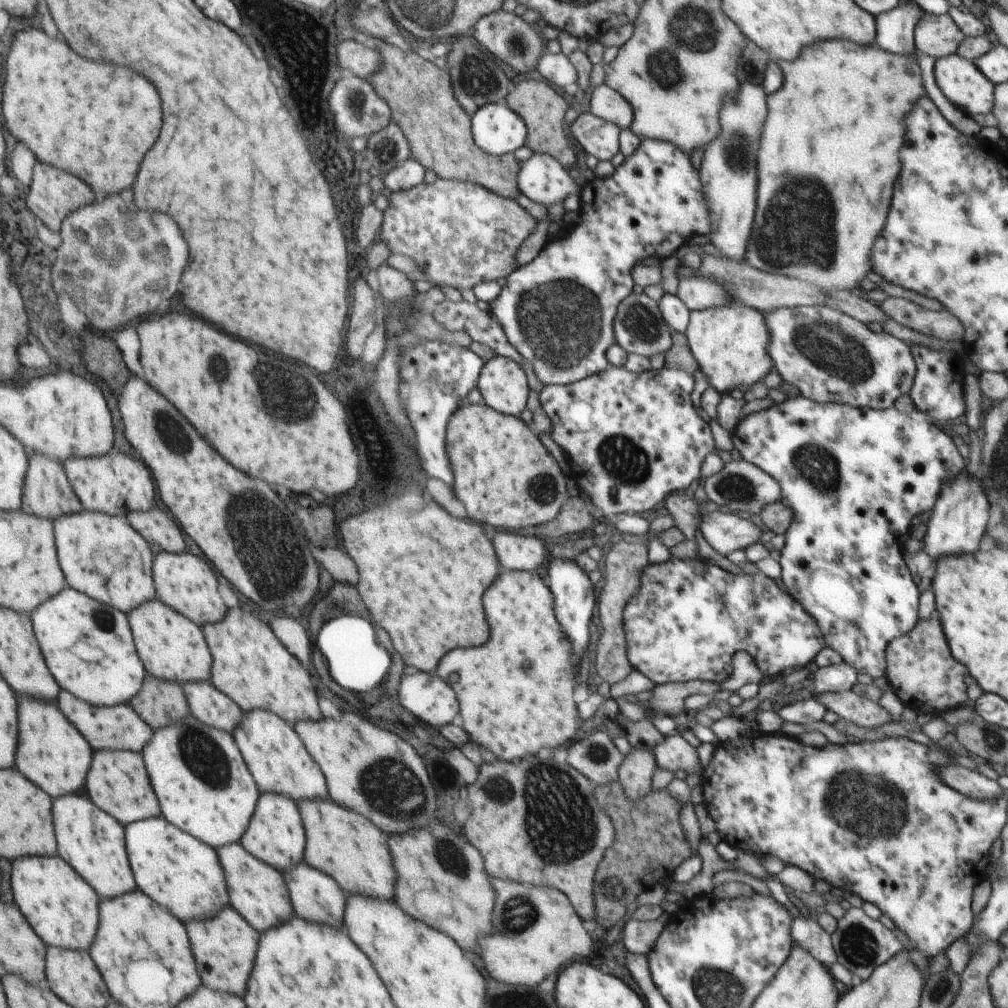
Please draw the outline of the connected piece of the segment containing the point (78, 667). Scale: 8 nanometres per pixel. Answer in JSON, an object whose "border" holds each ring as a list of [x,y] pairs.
{"border":[[[66,586],[31,614],[47,667],[62,690],[95,707],[115,707],[137,698],[148,678],[126,614]]]}

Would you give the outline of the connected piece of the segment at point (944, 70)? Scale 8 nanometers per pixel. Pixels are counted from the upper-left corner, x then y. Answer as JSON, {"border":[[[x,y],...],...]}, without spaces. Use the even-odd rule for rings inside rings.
{"border":[[[958,54],[935,60],[934,76],[942,94],[966,115],[988,114],[993,109],[994,85],[974,61]]]}

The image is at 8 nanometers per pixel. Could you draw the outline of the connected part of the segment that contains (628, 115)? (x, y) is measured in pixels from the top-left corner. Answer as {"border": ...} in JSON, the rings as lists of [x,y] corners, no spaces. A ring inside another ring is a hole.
{"border":[[[604,83],[591,92],[591,113],[595,117],[612,121],[621,129],[628,129],[634,118],[630,103]]]}

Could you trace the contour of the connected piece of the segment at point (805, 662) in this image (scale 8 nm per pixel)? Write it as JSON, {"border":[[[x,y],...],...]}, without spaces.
{"border":[[[670,557],[662,563],[651,564],[639,573],[641,578],[641,591],[628,601],[623,612],[623,629],[627,640],[627,657],[631,665],[640,671],[646,678],[649,678],[655,685],[662,683],[690,682],[690,681],[710,681],[713,683],[724,682],[732,674],[732,659],[738,650],[746,651],[755,660],[764,681],[772,680],[784,676],[786,673],[798,670],[802,667],[812,665],[813,658],[824,648],[824,640],[816,621],[808,616],[805,608],[788,592],[781,589],[774,583],[774,579],[769,579],[763,572],[756,574],[733,574],[728,570],[723,570],[714,564],[704,562],[700,557],[679,559]]]}

